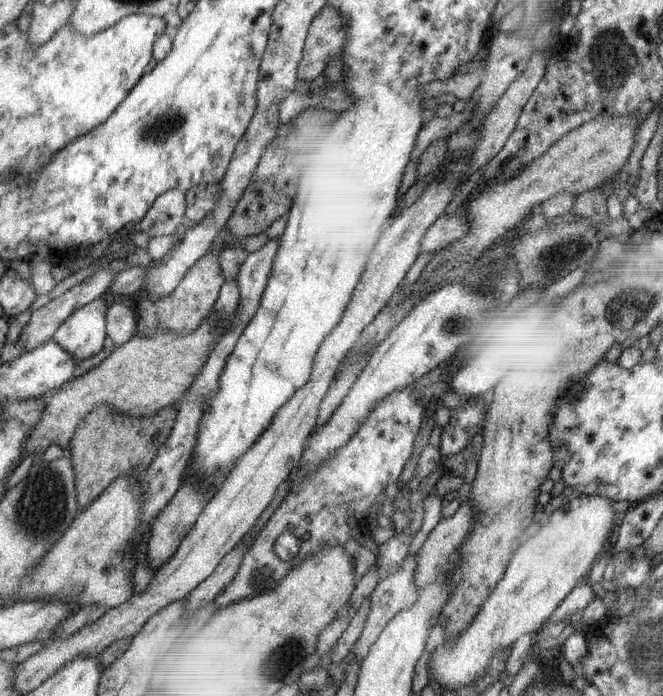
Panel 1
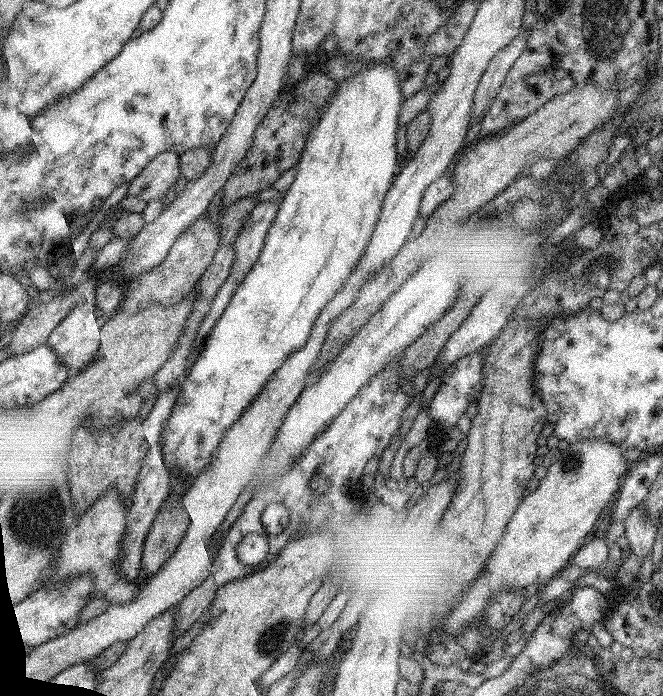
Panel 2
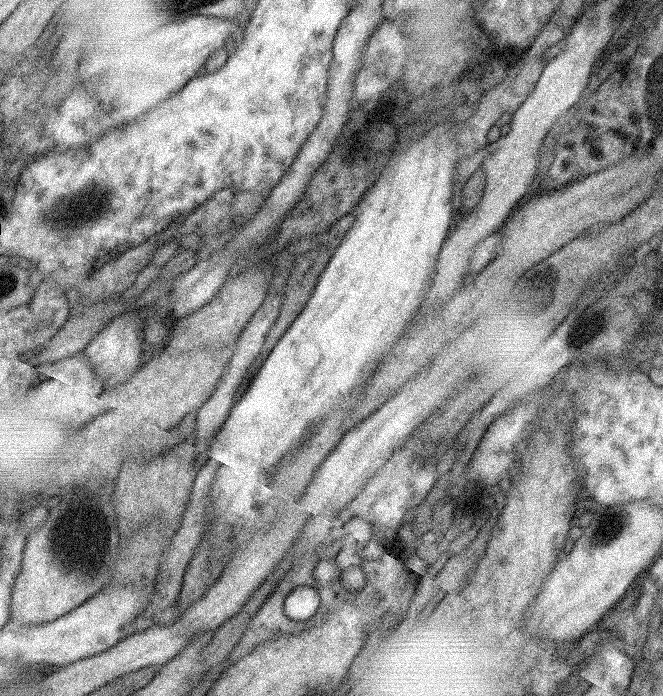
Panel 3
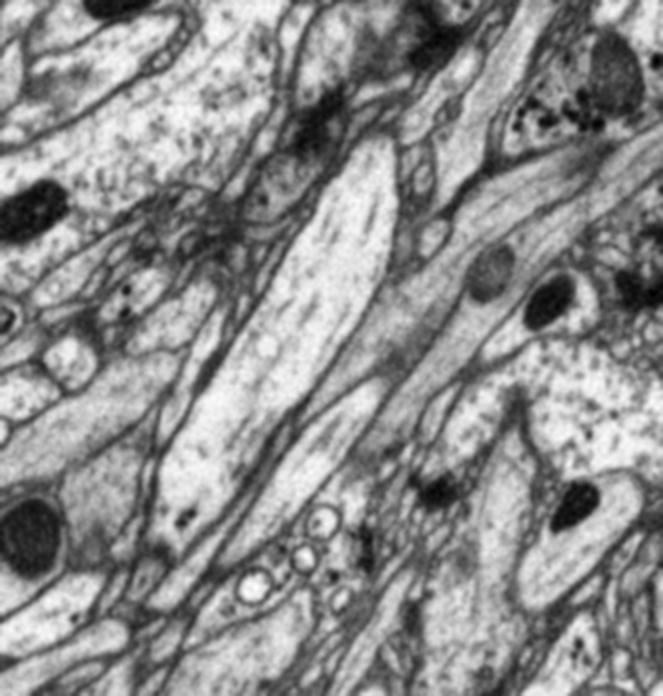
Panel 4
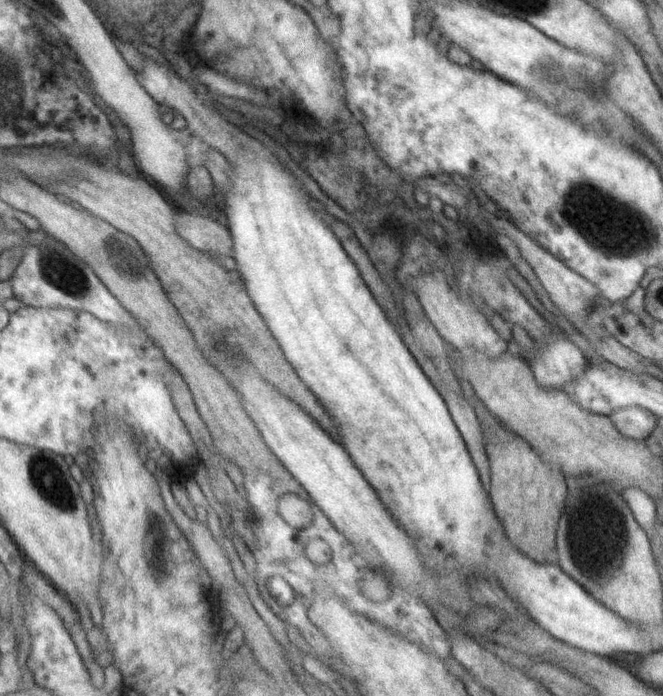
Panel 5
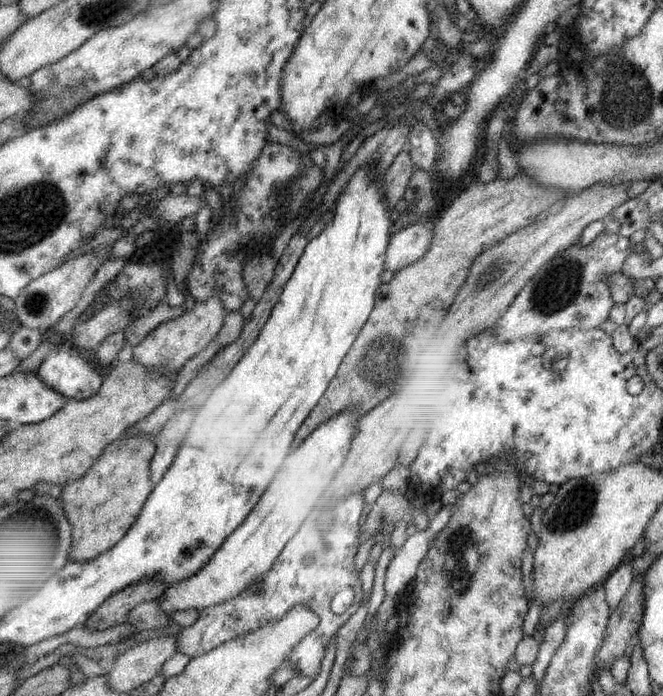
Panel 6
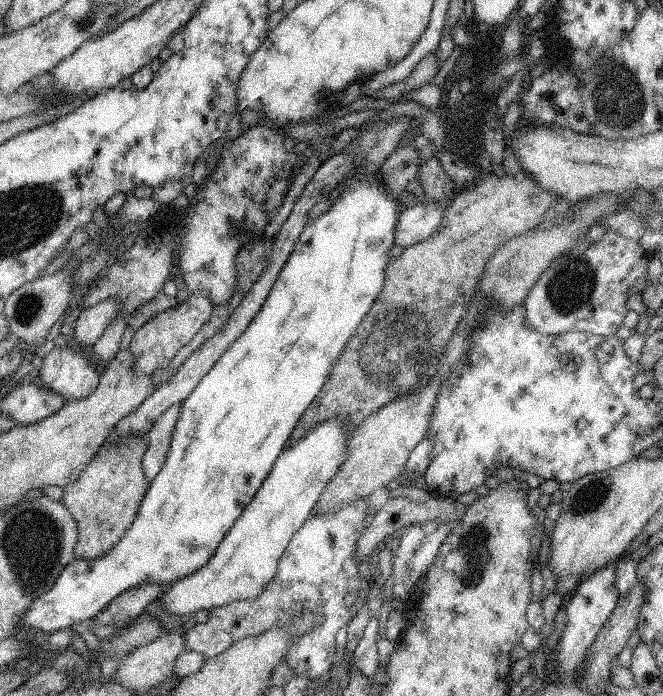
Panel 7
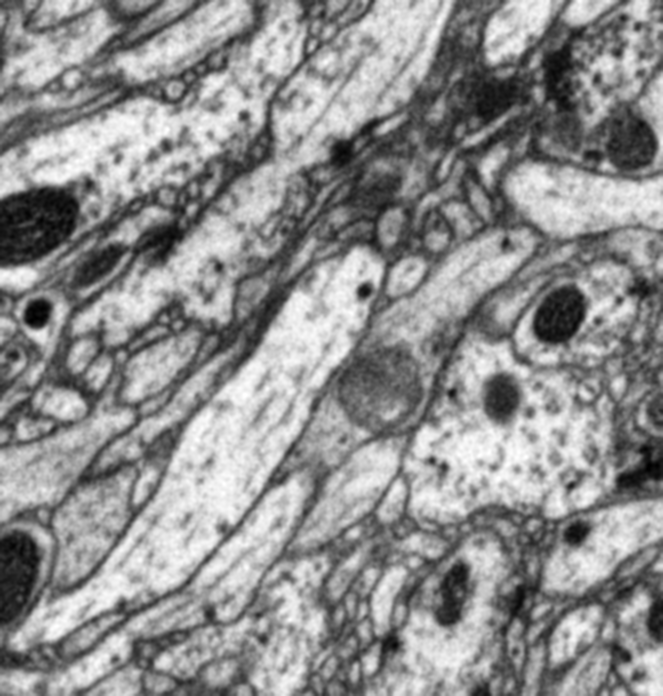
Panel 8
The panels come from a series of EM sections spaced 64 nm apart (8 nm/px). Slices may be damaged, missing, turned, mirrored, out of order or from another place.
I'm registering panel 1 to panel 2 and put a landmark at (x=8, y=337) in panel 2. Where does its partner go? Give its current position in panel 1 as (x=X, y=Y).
(x=11, y=337)

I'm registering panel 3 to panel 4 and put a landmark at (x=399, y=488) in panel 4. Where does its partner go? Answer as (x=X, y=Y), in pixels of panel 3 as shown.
(x=433, y=503)

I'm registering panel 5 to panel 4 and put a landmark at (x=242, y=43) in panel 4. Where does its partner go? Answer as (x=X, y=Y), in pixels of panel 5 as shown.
(x=374, y=38)

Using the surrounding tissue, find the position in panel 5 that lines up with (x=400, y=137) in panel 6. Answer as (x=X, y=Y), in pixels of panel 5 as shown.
(x=221, y=141)

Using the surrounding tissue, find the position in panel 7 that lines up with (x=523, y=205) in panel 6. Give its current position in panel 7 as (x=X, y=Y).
(x=532, y=198)

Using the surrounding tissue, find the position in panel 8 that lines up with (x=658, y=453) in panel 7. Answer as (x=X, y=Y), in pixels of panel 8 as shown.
(x=643, y=496)

